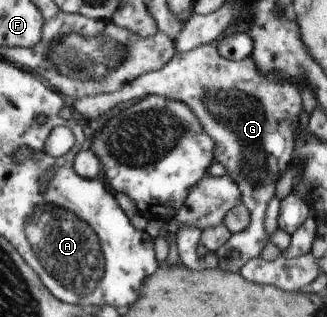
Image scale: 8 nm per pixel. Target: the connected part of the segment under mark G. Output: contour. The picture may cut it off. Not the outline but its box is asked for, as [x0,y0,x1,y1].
[71,42,303,271]

